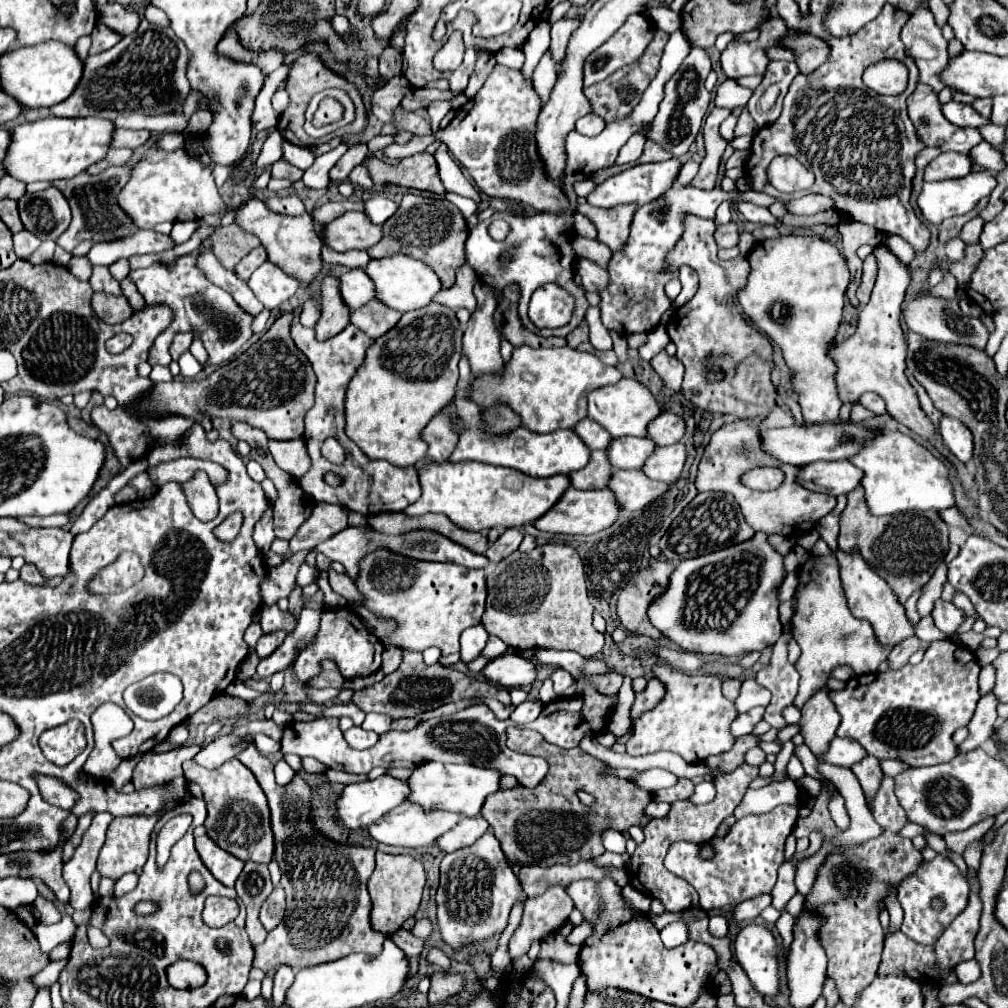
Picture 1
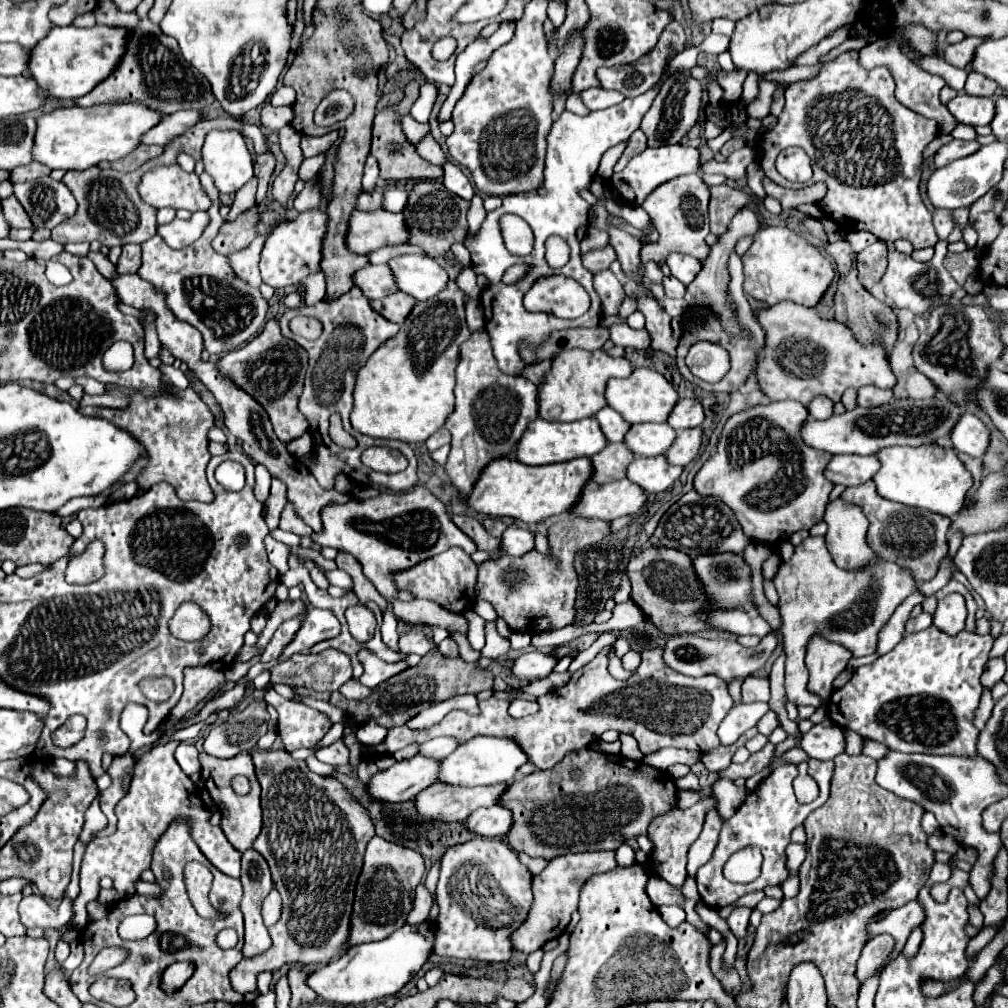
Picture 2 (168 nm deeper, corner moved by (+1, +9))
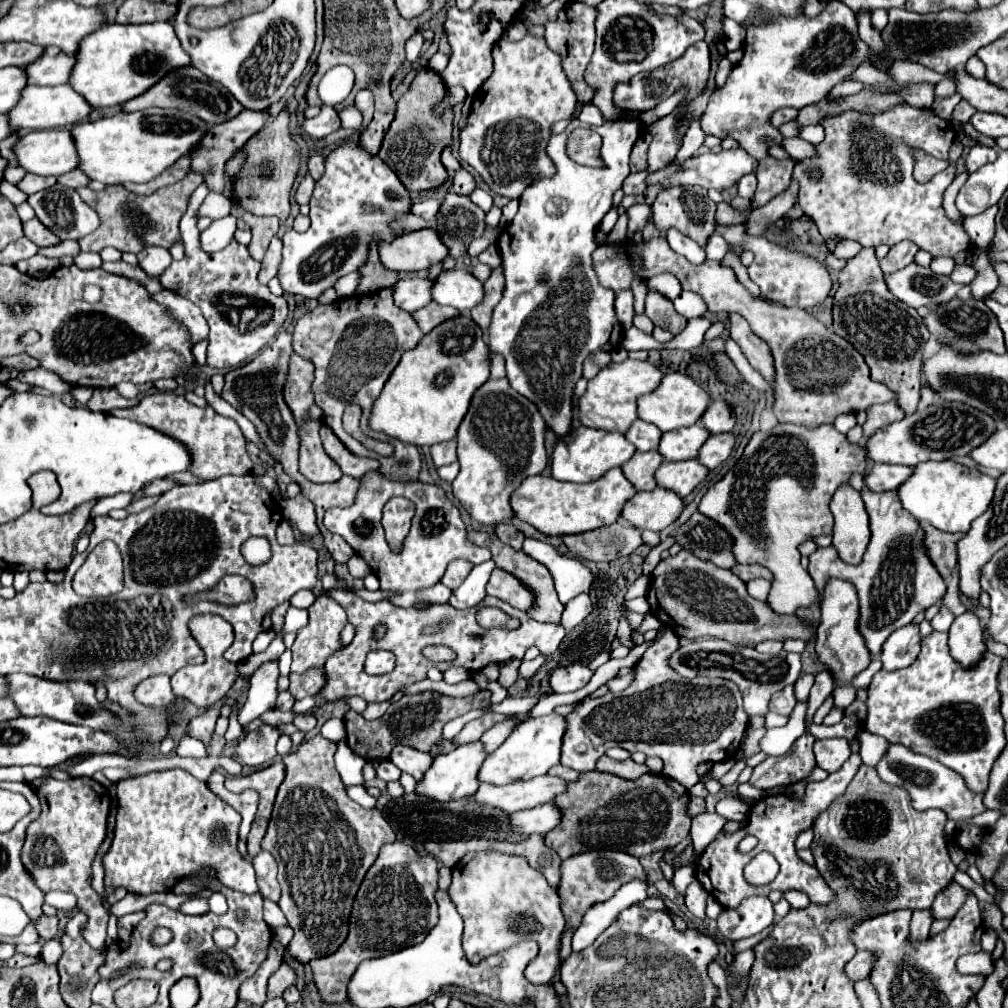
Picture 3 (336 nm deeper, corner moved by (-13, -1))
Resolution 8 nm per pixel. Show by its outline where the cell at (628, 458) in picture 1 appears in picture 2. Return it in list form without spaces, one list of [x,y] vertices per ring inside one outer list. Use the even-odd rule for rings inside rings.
[[[634,424],[626,434],[626,444],[636,456],[664,454],[676,438],[676,430],[670,424]]]

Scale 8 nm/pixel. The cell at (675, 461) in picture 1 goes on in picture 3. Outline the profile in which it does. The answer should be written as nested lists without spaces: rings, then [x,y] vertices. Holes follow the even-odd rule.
[[[728,432],[728,434],[716,434],[716,436],[710,436],[700,452],[698,452],[698,462],[702,466],[706,466],[708,470],[720,466],[732,452],[734,448],[734,436]]]

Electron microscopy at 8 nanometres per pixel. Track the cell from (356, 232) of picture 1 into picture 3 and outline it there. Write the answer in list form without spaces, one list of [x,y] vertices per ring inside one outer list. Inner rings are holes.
[[[422,228],[396,236],[392,242],[380,242],[380,262],[396,272],[420,272],[440,264],[448,248],[440,242],[436,230]]]

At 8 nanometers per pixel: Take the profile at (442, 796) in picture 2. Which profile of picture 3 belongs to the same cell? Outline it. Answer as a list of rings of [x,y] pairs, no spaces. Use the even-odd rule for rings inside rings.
[[[546,774],[546,776],[532,778],[528,782],[516,782],[508,786],[480,784],[480,788],[472,798],[480,806],[492,806],[504,814],[512,814],[518,810],[528,810],[546,804],[556,794],[564,792],[564,788],[566,788],[566,780]]]

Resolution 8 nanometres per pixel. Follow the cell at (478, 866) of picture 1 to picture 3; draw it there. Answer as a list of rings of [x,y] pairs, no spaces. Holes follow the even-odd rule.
[[[498,852],[466,854],[452,868],[448,896],[454,902],[458,914],[464,918],[462,948],[472,964],[524,940],[534,940],[538,942],[540,952],[528,964],[524,976],[532,984],[548,984],[552,980],[554,970],[560,964],[558,948],[566,922],[560,912],[560,898],[556,890],[538,870],[528,866],[526,858]]]

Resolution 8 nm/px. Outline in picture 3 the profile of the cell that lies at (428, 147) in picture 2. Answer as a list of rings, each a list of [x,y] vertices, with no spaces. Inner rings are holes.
[[[460,168],[460,170],[454,172],[454,176],[452,176],[452,188],[454,188],[454,192],[458,192],[458,194],[470,194],[474,186],[476,186],[474,176],[468,170]]]

